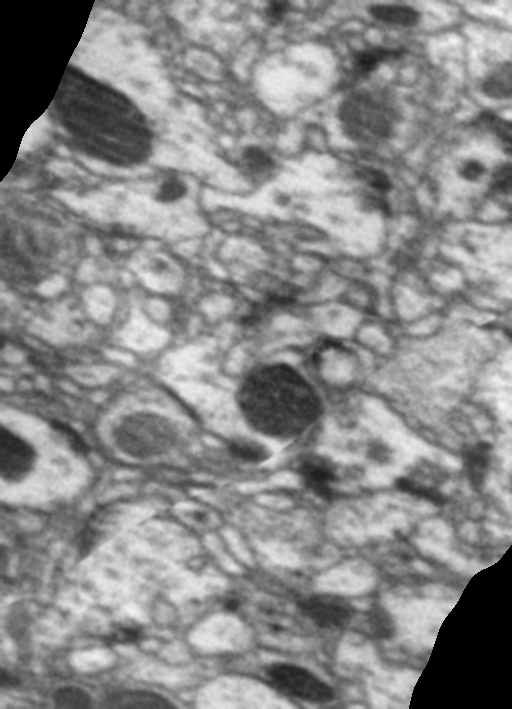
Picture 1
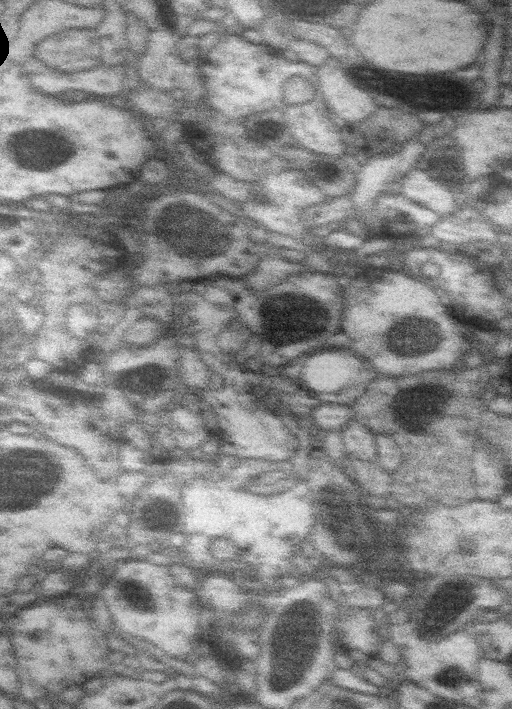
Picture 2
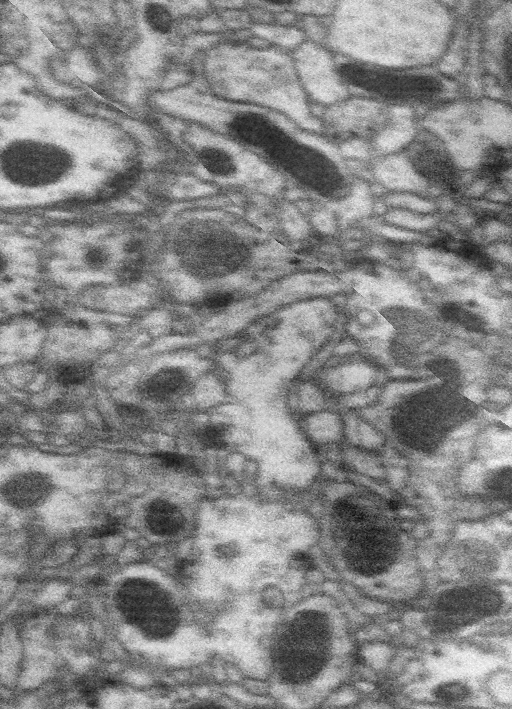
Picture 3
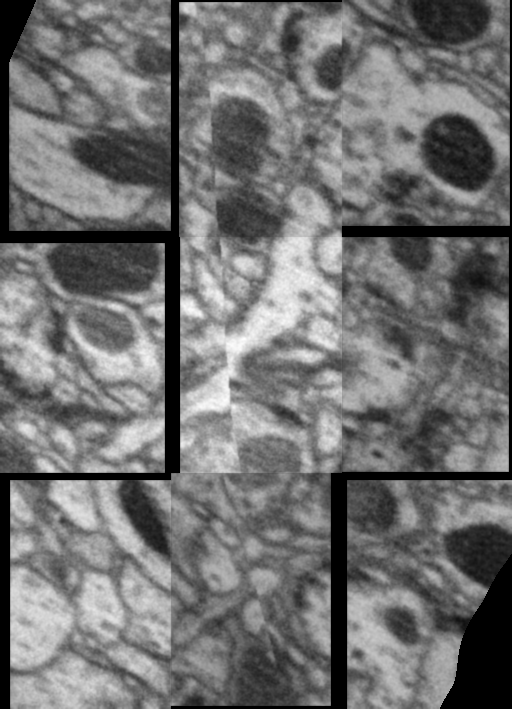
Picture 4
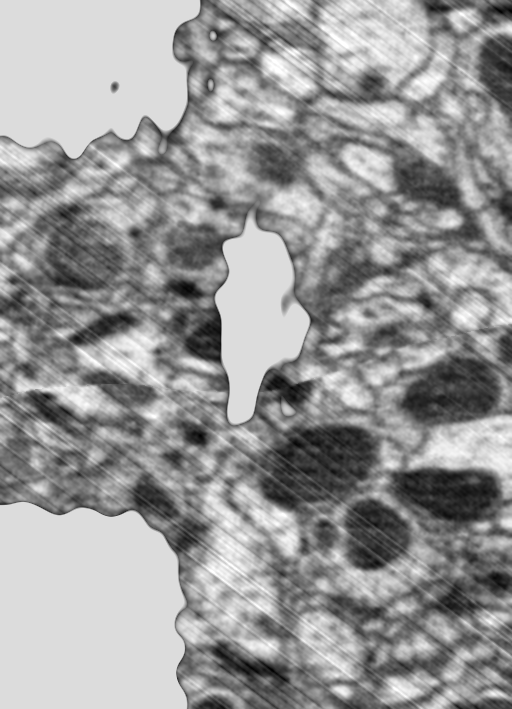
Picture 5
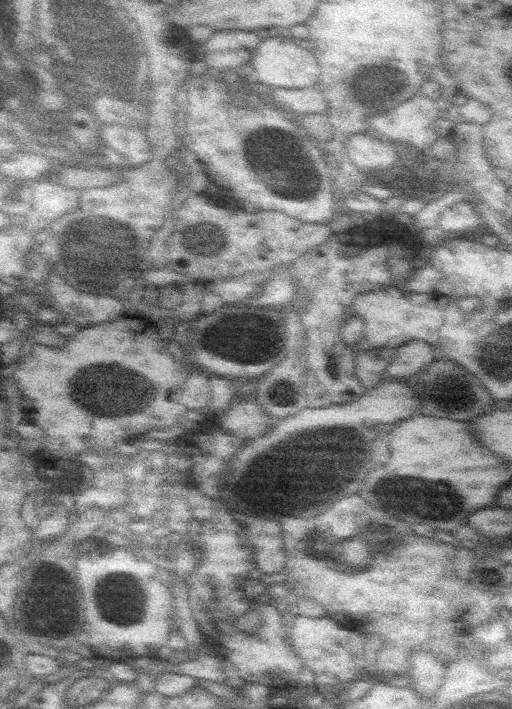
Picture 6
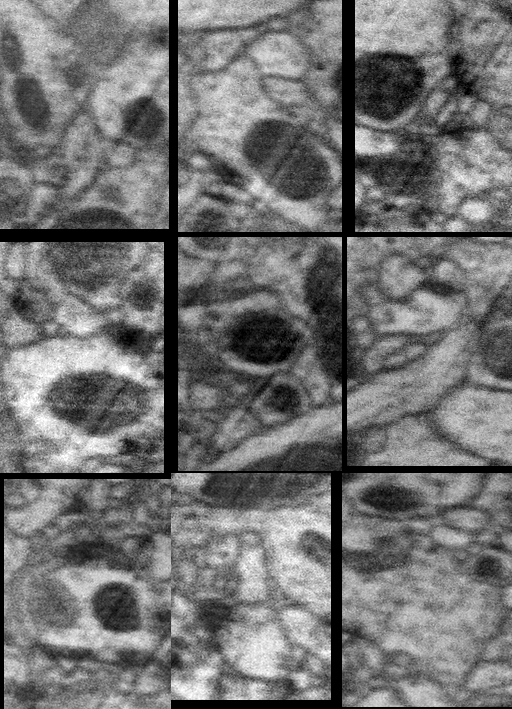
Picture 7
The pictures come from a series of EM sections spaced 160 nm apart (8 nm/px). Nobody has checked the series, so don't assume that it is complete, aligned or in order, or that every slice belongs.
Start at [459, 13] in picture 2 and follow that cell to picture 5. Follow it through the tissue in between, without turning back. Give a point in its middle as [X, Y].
[372, 39]

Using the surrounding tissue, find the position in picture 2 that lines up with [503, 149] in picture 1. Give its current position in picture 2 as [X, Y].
[375, 642]

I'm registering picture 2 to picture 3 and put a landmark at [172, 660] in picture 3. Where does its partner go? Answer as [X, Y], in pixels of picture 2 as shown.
[162, 651]

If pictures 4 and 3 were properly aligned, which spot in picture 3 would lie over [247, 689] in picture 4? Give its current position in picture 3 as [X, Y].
[117, 49]

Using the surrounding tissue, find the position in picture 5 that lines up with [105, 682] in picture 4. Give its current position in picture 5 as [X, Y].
[272, 11]

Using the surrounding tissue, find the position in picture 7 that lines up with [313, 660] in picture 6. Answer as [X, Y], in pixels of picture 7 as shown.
[303, 651]

